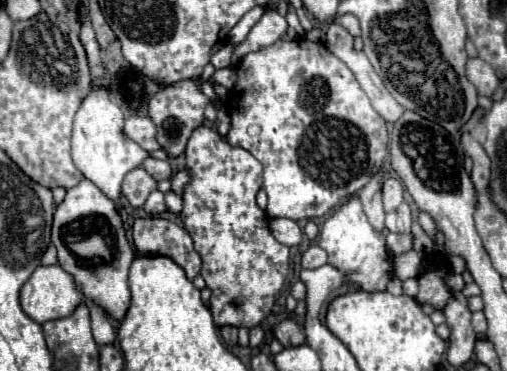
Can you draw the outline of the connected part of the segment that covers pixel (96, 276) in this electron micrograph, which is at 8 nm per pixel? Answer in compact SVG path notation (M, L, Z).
M81 180L77 186L67 190L65 200L55 210L51 242L59 252L59 266L73 276L85 300L101 306L111 318L123 320L131 304L127 272L135 252L127 240L115 202L107 198L93 182Z

